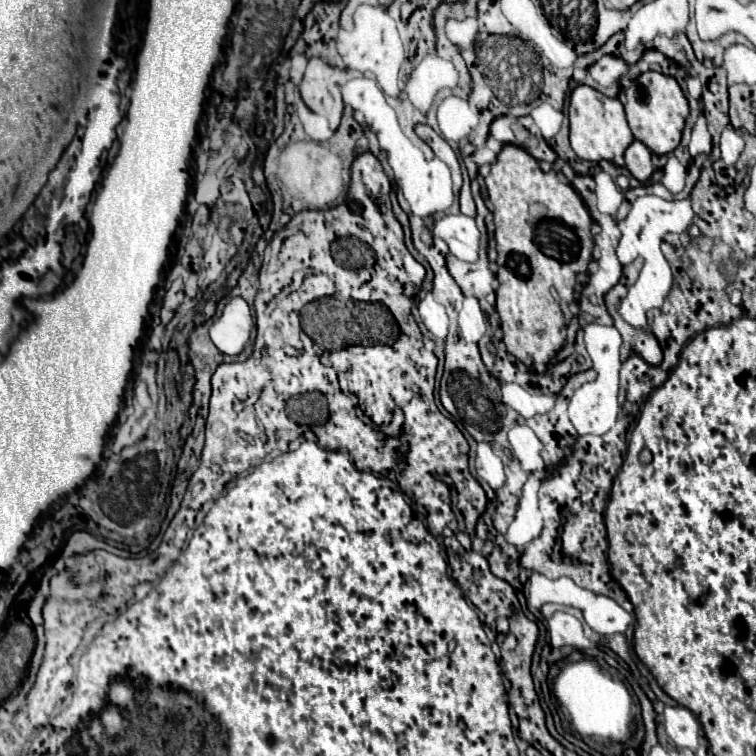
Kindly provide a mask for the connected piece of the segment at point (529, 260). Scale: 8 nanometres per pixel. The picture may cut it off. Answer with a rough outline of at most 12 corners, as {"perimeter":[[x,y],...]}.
{"perimeter":[[504,144],[486,176],[508,352],[566,342],[592,216]]}

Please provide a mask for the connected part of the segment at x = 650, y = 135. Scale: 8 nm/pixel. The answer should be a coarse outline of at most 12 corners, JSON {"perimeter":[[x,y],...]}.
{"perimeter":[[648,70],[624,90],[636,140],[654,154],[680,144],[688,100]]}

